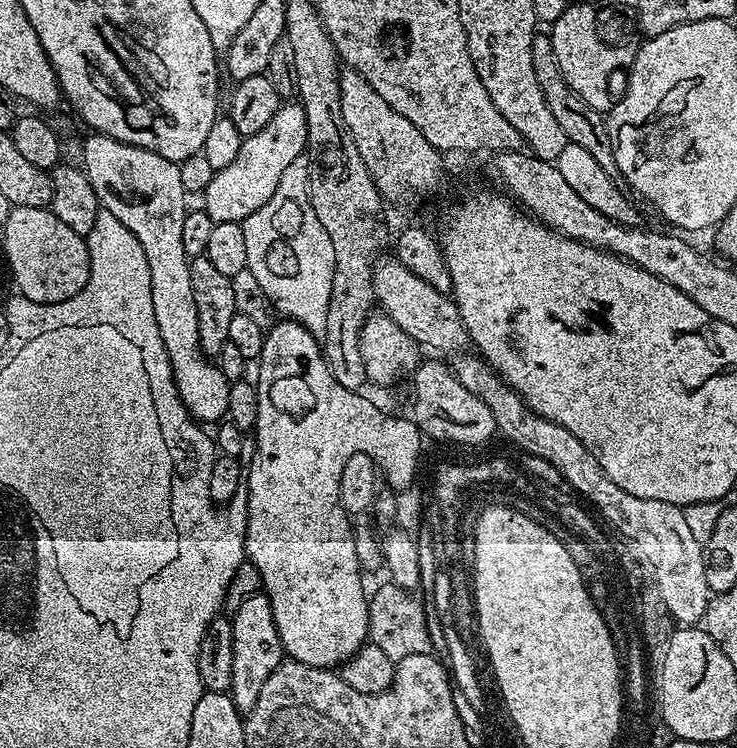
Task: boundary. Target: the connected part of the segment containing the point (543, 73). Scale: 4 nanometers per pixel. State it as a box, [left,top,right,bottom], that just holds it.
[532,34,620,177]

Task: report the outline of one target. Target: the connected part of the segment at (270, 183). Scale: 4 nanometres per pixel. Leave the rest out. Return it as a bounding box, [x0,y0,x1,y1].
[202,102,308,224]

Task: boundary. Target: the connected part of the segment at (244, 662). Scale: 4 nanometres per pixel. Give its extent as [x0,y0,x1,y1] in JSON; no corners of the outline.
[230,591,286,714]

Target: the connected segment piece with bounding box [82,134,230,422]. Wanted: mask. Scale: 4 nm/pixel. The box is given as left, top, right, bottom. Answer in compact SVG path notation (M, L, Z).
M88 134L82 167L100 199L101 209L114 214L142 242L150 266L154 322L158 322L158 334L162 334L162 346L166 346L172 377L186 410L197 422L223 421L228 414L230 382L219 366L205 356L198 338L198 309L190 286L190 253L182 242L186 193L179 163L109 136Z

